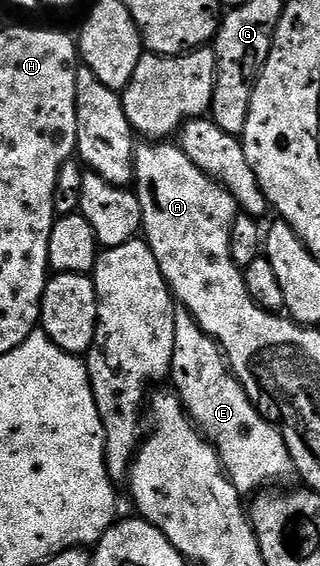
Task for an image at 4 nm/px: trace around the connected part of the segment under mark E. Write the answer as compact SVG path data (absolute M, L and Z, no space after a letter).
M181 307L176 309L170 384L173 384L171 387L180 397L180 403L193 425L219 454L220 465L228 473L228 480L242 494L255 494L275 485L272 484L275 480L293 475L290 450L279 427L273 421L266 420L253 406L246 390L232 375L219 344L211 340L198 326L196 319Z

